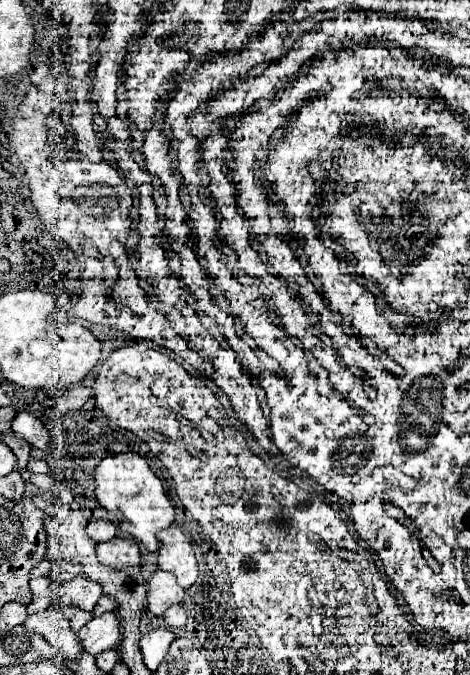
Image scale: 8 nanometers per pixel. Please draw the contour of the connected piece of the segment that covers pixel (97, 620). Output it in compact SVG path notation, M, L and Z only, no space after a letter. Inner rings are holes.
M106 612L102 616L94 616L86 626L82 626L78 640L82 640L84 650L92 656L114 648L120 642L120 626L116 614Z

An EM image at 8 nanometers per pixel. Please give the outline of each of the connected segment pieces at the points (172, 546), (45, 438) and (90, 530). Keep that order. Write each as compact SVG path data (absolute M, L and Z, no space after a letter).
M166 528L158 532L158 568L172 572L178 586L190 588L198 578L198 562L192 544L186 540L182 530Z
M28 412L16 414L16 418L12 420L12 430L18 436L22 436L34 448L46 450L50 446L50 434L48 434L48 430L42 426L42 422L38 418L34 418Z
M92 518L86 526L86 534L94 540L94 542L106 542L112 540L116 536L116 524L108 522L108 520L98 520Z

